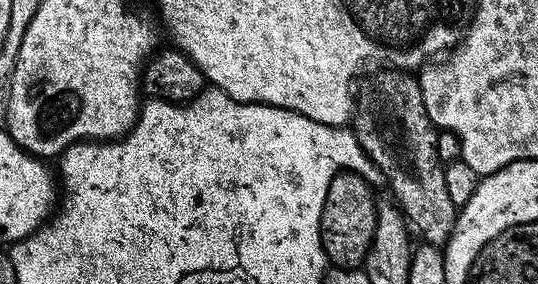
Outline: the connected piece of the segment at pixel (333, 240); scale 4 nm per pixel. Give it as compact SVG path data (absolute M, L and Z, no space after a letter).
M356 170L337 174L326 190L326 202L322 206L320 237L329 265L337 268L358 268L363 265L376 229L377 197L372 197L372 188Z

